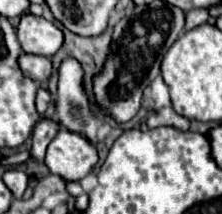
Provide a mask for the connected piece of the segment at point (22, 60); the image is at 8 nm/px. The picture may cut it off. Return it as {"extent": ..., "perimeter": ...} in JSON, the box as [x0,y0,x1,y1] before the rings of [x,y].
{"extent":[19,53,51,83],"perimeter":[[[21,53],[19,55],[19,69],[23,71],[25,77],[45,83],[51,75],[51,61],[47,57],[41,55],[29,55],[29,53]]]}

